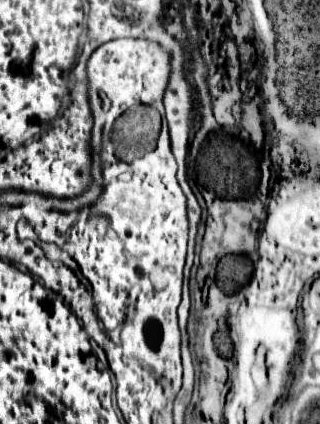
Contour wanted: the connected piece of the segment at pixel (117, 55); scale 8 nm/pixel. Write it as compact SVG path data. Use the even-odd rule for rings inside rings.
M117 38L113 42L107 42L101 48L97 48L93 56L89 58L87 74L89 74L89 102L93 108L95 124L104 124L104 130L113 130L117 120L123 118L125 114L127 118L131 118L131 114L133 118L139 118L139 114L159 112L161 124L163 124L162 116L165 115L163 94L169 82L169 74L171 74L171 54L161 44L151 42L151 40L139 40L139 38Z

